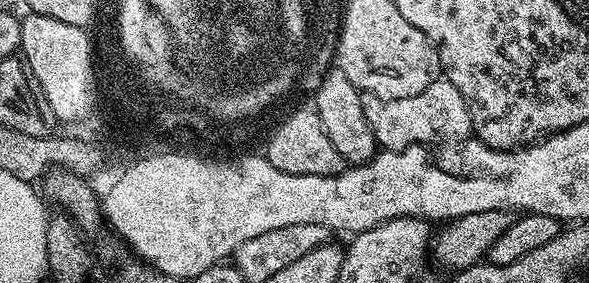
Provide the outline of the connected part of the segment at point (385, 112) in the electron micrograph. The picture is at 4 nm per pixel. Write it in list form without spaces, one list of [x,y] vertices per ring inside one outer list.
[[[445,80],[428,84],[428,88],[424,88],[424,92],[420,92],[416,96],[408,96],[404,100],[388,100],[386,102],[384,99],[371,94],[362,94],[362,107],[364,108],[364,116],[368,116],[368,124],[380,140],[382,150],[403,150],[409,146],[434,144],[437,138],[466,140],[472,134],[468,108],[464,104],[464,96],[460,96],[460,92],[456,92],[456,88],[451,82]]]

